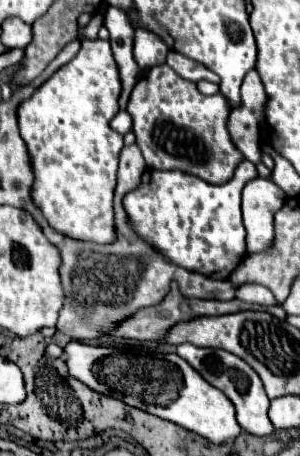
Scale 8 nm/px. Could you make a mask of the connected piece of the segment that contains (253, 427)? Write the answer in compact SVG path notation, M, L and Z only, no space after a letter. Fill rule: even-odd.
M178 345L176 353L182 359L186 359L210 385L220 389L234 403L236 421L246 433L256 435L256 437L268 437L274 433L274 427L268 419L270 399L264 391L260 377L256 375L256 371L248 363L244 363L240 357L236 357L224 349L204 349L204 347L196 347L196 345Z

